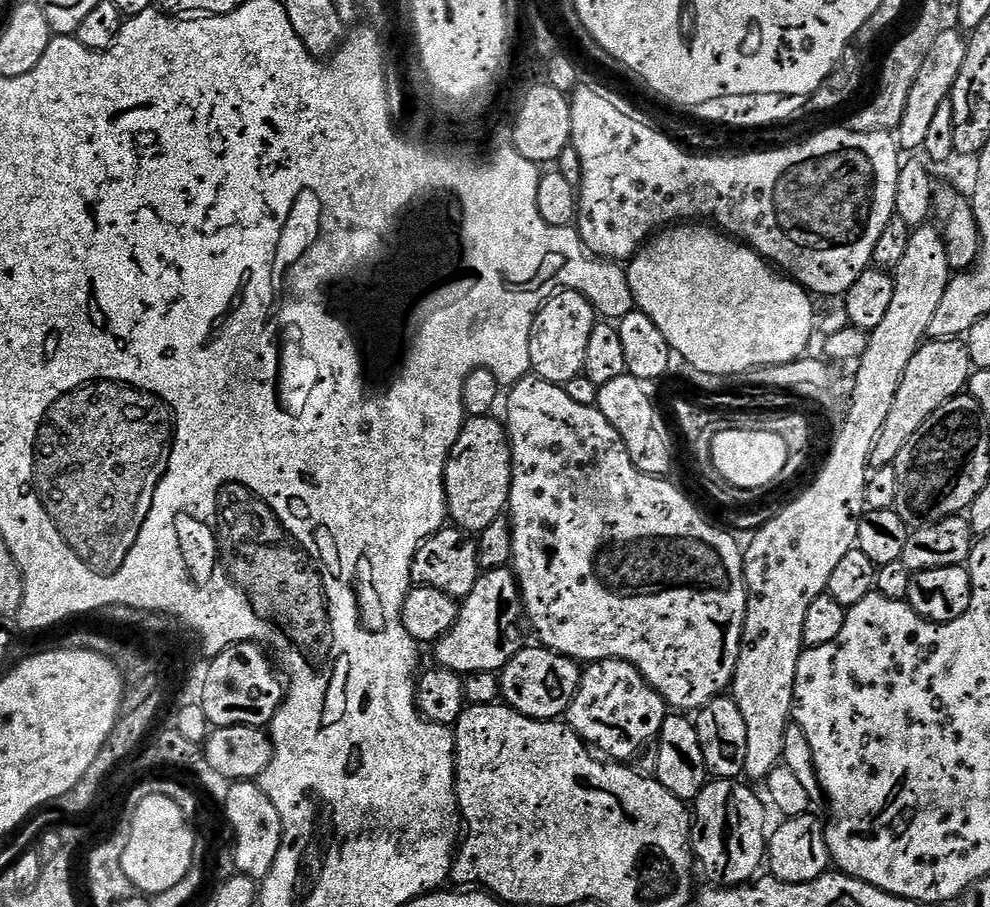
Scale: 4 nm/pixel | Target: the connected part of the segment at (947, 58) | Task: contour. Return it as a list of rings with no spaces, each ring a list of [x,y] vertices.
[[[944,34],[934,42],[930,54],[926,54],[926,62],[922,62],[922,70],[918,70],[918,78],[914,78],[910,98],[906,98],[906,111],[902,114],[902,122],[894,133],[897,145],[905,153],[916,154],[923,149],[930,121],[934,119],[938,106],[950,99],[954,82],[958,82],[958,70],[962,70],[967,49],[968,42],[963,35],[960,37]]]

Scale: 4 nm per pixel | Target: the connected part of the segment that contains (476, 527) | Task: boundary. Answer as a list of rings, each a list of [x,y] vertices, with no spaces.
[[[489,414],[468,416],[465,419],[458,434],[458,442],[454,442],[454,450],[450,450],[444,471],[444,489],[451,523],[469,534],[478,534],[486,530],[486,526],[497,520],[508,506],[508,495],[512,485],[512,447],[508,441],[507,427],[494,417],[495,415]]]

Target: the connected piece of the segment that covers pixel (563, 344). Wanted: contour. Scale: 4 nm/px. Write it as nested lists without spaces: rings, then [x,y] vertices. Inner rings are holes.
[[[571,290],[555,292],[538,310],[532,323],[528,339],[532,372],[541,380],[561,386],[581,375],[586,362],[586,345],[597,323],[597,309],[582,294]]]

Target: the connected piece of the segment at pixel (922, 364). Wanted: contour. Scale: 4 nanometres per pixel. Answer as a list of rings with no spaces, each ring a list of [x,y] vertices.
[[[955,339],[928,340],[921,344],[914,358],[910,358],[910,366],[906,366],[898,394],[894,394],[894,406],[890,406],[890,414],[886,417],[886,426],[882,426],[876,445],[872,447],[871,467],[877,469],[895,465],[896,455],[910,438],[914,438],[918,426],[922,426],[922,422],[926,422],[938,406],[961,395],[967,389],[973,371],[967,343]]]

